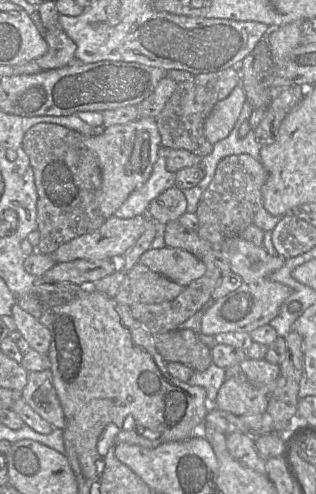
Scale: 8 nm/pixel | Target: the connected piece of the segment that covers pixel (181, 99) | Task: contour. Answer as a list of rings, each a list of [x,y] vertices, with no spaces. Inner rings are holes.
[[[237,68],[199,74],[190,81],[180,82],[164,109],[155,117],[161,136],[161,144],[167,148],[186,149],[193,154],[204,157],[213,151],[213,144],[204,134],[204,124],[215,104],[230,95],[240,85]]]

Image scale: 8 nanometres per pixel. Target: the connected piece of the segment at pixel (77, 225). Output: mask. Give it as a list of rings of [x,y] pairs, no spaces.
[[[38,123],[23,137],[37,190],[37,224],[40,241],[36,250],[50,255],[61,245],[102,226],[106,218],[99,208],[101,169],[97,155],[85,145],[81,133],[54,123]]]

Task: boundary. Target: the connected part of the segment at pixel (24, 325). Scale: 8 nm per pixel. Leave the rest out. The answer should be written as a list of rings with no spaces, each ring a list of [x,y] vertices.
[[[17,303],[12,308],[12,316],[17,324],[17,330],[28,341],[30,347],[47,354],[51,343],[49,329]]]

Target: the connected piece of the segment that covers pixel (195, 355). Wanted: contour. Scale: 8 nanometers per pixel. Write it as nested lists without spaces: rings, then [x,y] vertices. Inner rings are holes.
[[[191,329],[155,334],[154,345],[164,360],[182,363],[194,371],[205,371],[212,364],[211,350]]]

